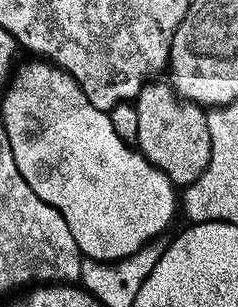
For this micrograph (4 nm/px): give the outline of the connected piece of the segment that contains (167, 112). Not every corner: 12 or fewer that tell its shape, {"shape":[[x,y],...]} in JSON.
{"shape":[[143,86],[134,144],[177,187],[209,167],[207,113]]}

